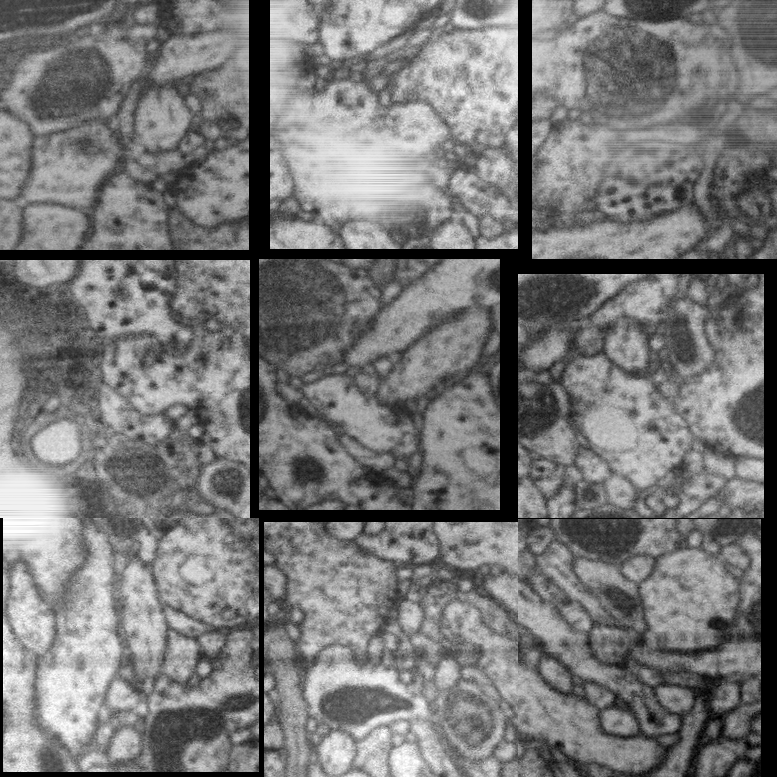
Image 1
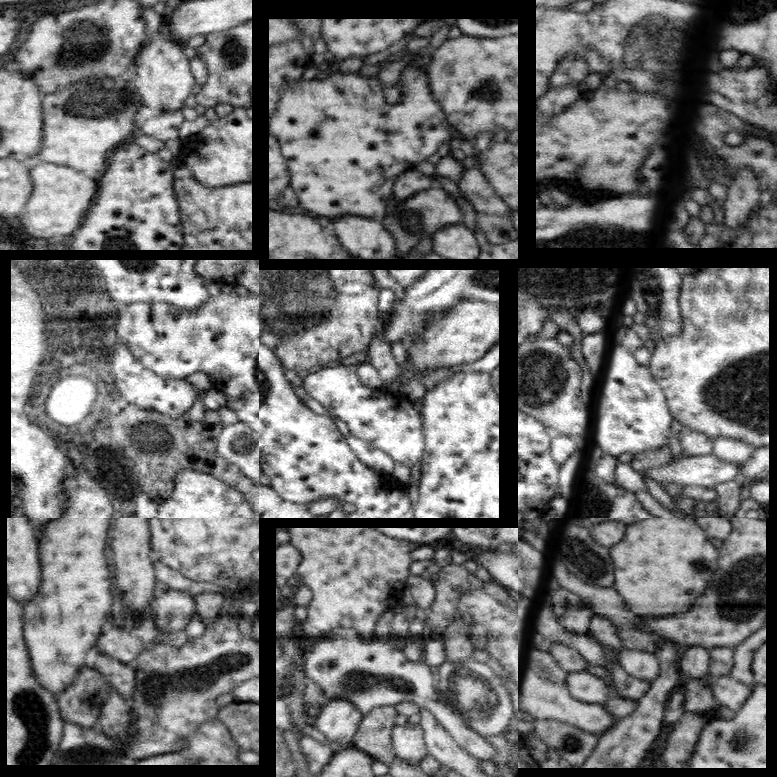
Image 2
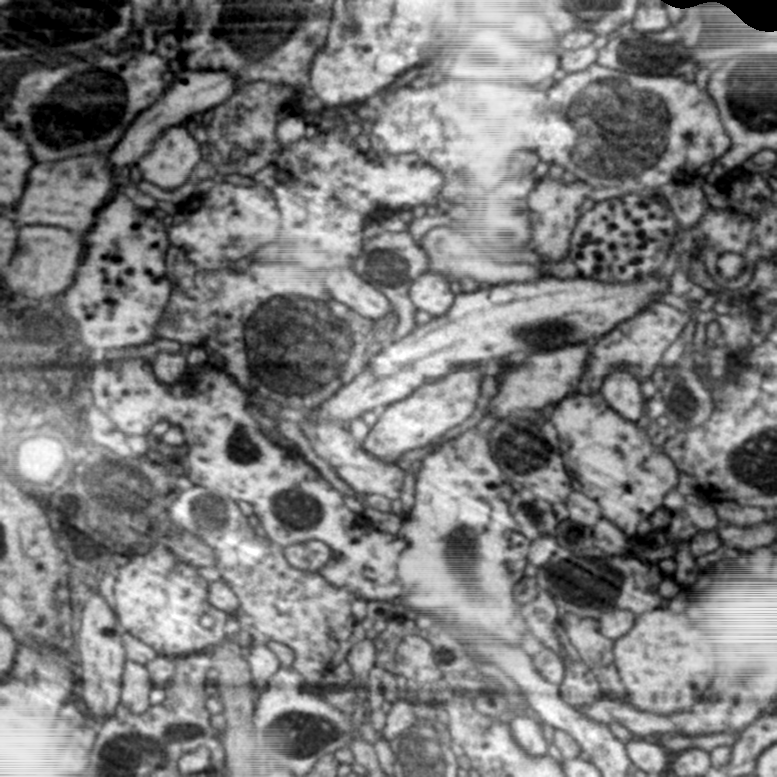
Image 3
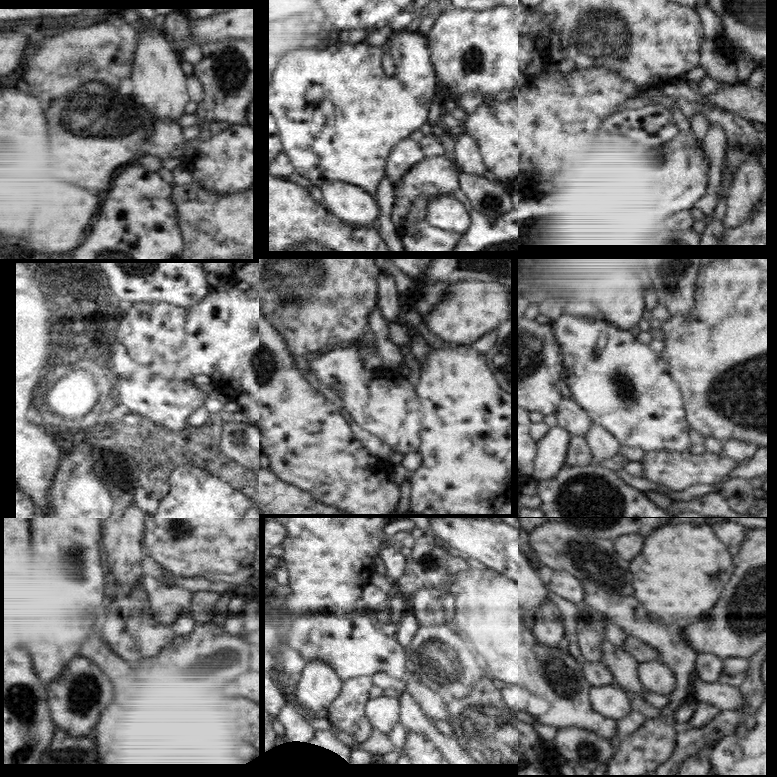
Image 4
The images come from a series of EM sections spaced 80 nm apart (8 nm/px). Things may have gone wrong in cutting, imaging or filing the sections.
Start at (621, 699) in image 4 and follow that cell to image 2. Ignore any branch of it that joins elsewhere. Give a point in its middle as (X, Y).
(585, 686)

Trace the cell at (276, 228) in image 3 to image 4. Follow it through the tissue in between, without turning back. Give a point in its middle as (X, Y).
(229, 163)

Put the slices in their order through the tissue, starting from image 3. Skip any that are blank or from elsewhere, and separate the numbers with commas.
3, 1, 2, 4

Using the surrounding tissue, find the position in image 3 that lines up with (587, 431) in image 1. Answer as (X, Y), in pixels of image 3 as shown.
(576, 468)

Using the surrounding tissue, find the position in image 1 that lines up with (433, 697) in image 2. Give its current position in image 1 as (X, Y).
(428, 716)

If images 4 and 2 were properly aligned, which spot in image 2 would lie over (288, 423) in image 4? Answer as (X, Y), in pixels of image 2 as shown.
(288, 441)

